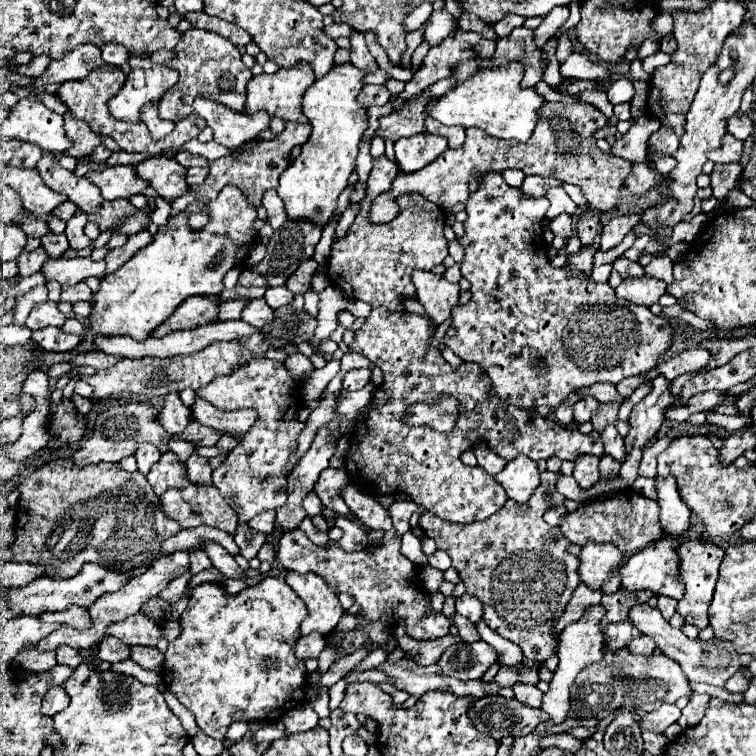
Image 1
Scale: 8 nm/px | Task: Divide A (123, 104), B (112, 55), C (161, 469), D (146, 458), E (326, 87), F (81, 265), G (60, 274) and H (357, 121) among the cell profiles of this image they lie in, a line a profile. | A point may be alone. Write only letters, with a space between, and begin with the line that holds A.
A
B
C
D
E H
F G

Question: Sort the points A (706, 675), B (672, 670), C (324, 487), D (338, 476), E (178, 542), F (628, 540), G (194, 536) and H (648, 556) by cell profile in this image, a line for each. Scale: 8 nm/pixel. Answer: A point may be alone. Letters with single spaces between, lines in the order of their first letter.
A
B
C D
E G
F
H

